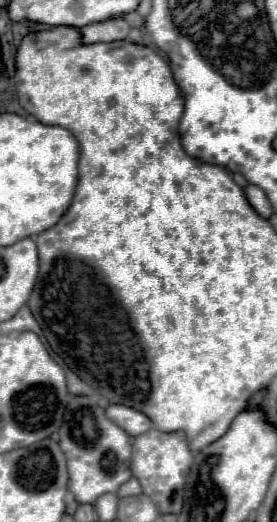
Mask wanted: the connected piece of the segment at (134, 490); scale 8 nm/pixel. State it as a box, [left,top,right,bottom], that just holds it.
[118,478,142,498]

